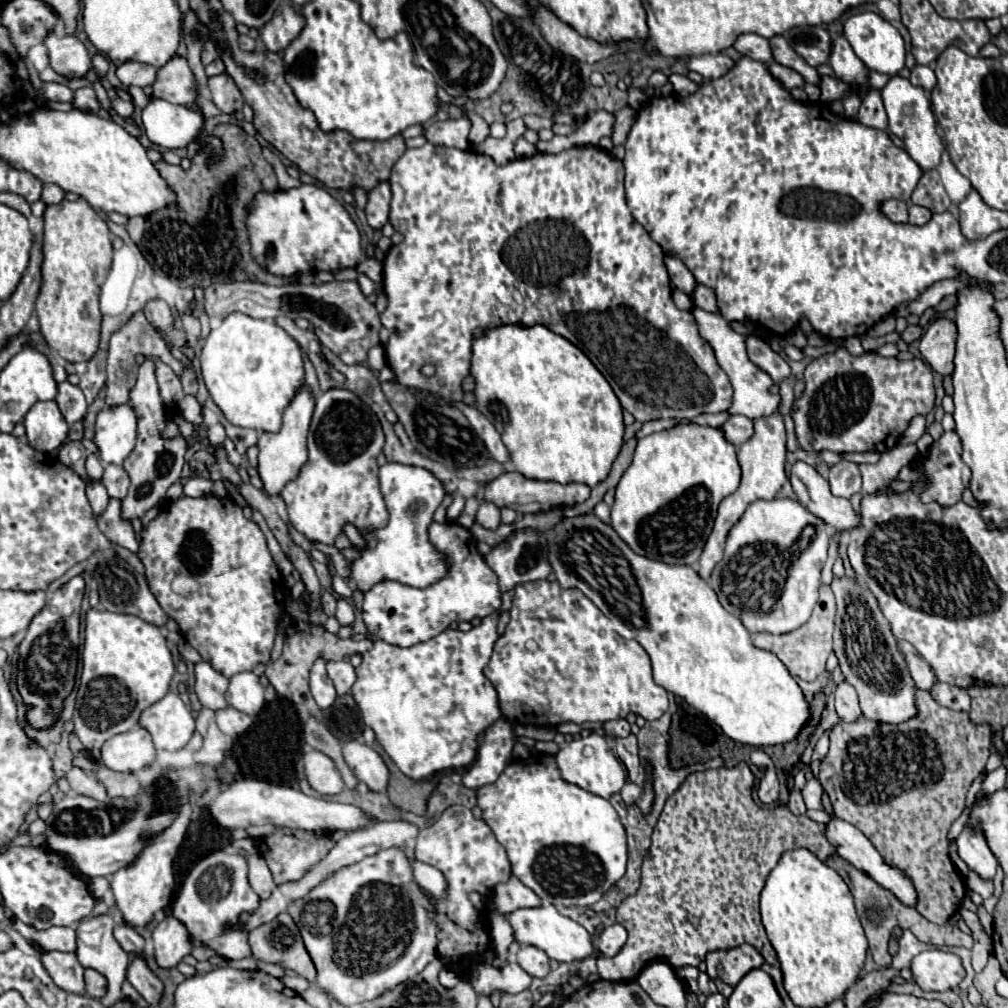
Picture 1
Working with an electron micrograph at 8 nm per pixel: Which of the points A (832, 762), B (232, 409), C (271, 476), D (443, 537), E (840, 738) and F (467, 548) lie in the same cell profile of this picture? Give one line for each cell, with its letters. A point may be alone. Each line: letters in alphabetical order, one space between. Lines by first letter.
A E
B
C
D F

